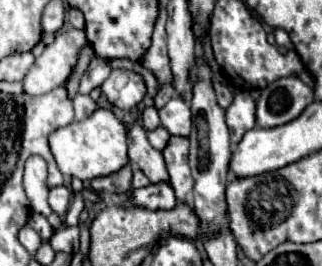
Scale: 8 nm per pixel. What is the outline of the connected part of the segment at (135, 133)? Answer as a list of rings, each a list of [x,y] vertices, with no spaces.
[[[127,123],[125,127],[127,127],[127,137],[129,137],[129,159],[131,159],[131,163],[135,163],[149,177],[151,183],[167,181],[169,175],[165,169],[163,155],[151,147],[151,143],[147,139],[147,131],[135,123]]]

